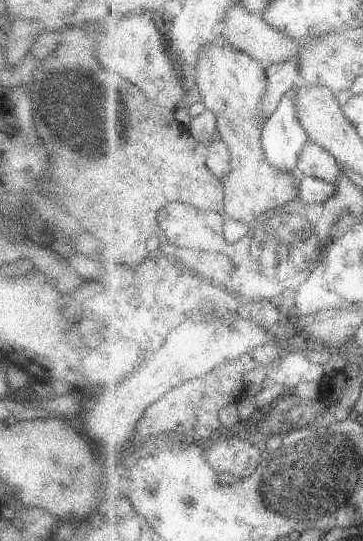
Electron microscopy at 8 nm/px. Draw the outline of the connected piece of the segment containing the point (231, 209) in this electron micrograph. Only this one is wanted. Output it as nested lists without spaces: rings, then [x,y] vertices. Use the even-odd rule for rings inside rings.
[[[213,42],[203,49],[199,67],[195,70],[196,85],[209,111],[219,115],[223,139],[233,149],[233,173],[224,179],[225,203],[223,214],[240,224],[252,225],[255,219],[300,198],[302,180],[294,173],[272,166],[261,145],[266,121],[259,118],[259,107],[268,89],[265,63],[258,61],[234,46]],[[253,221],[253,223],[251,223]]]

